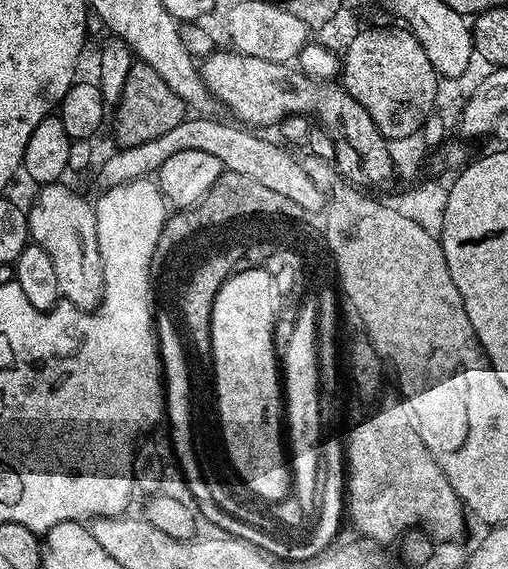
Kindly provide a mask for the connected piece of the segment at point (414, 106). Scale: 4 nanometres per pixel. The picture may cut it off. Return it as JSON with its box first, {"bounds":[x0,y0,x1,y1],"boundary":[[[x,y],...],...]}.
{"bounds":[342,27,438,139],"boundary":[[[376,27],[373,31],[357,30],[348,40],[342,51],[342,86],[351,93],[354,101],[370,113],[374,125],[383,133],[385,139],[410,137],[419,132],[429,114],[435,108],[435,91],[438,76],[434,65],[430,65],[430,57],[426,57],[426,49],[418,45],[418,41],[407,29],[395,31],[392,27]]]}

